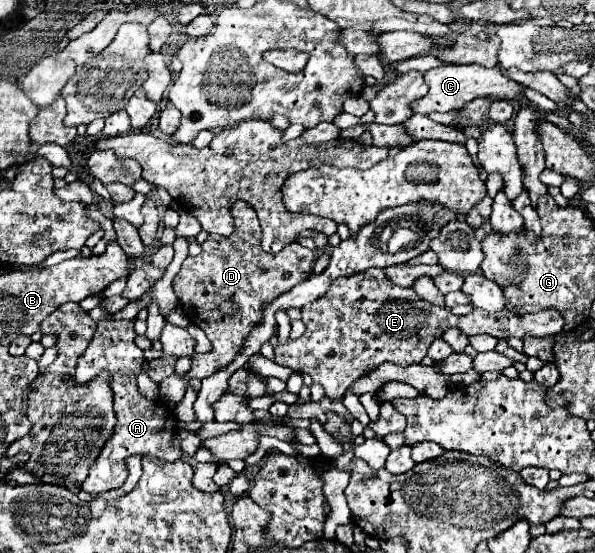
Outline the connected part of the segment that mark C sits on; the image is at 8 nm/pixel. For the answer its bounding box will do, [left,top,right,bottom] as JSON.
[413,64,525,114]

